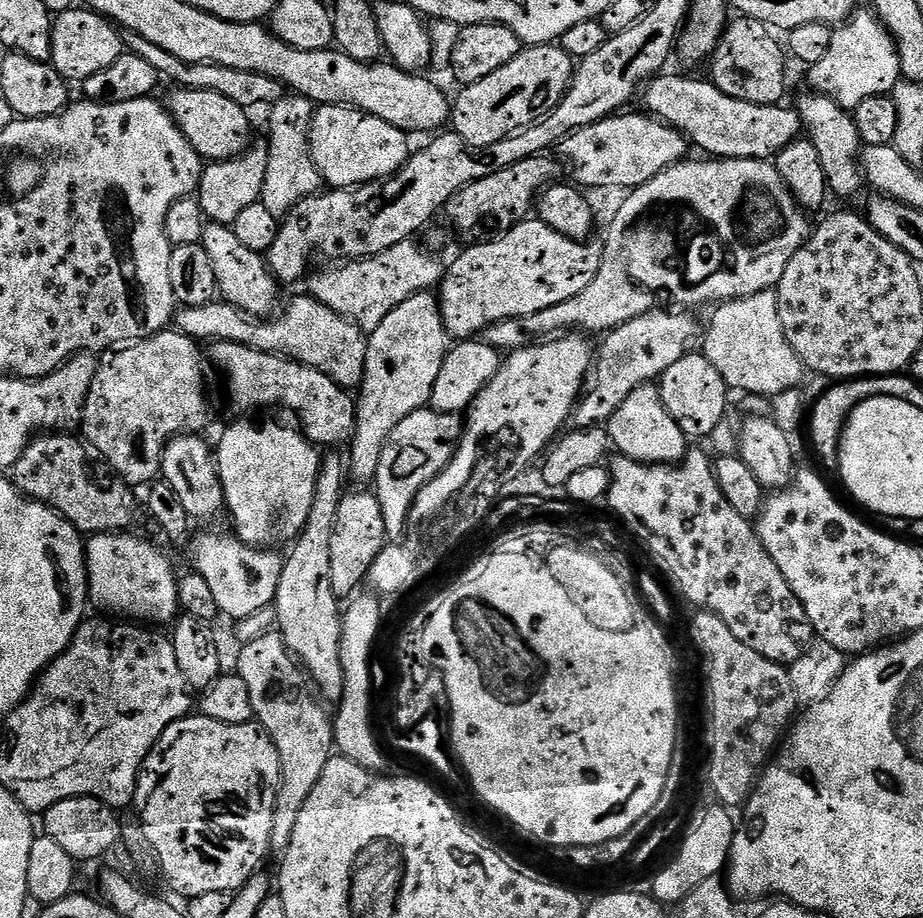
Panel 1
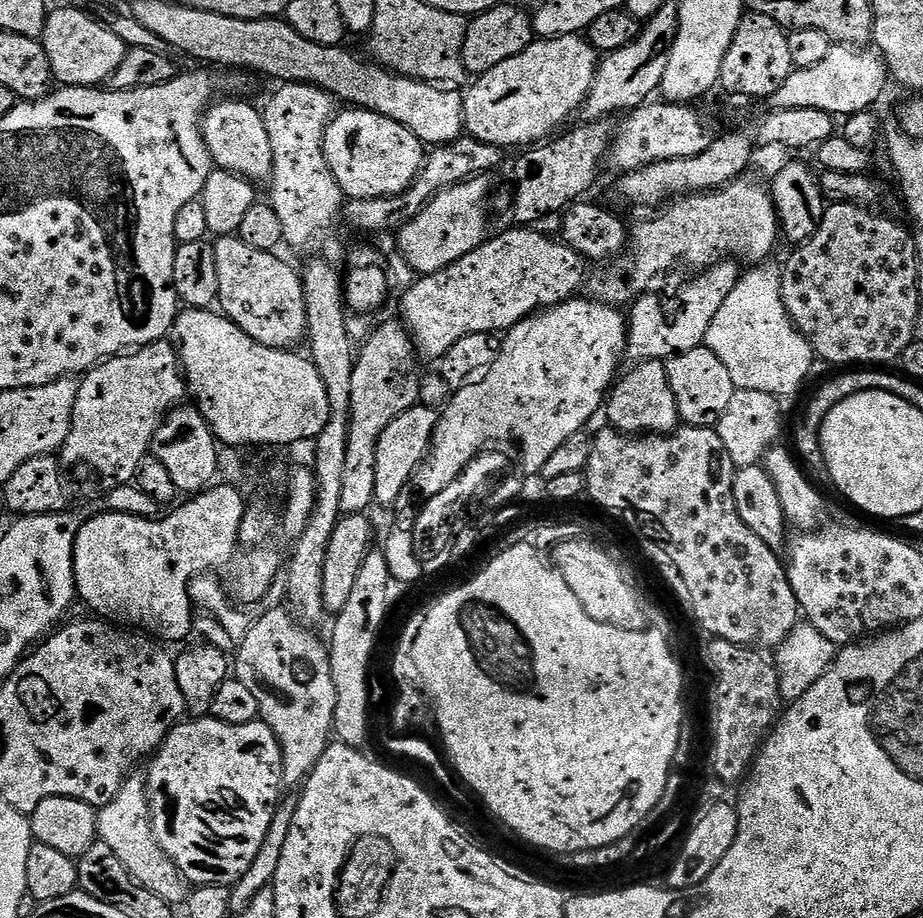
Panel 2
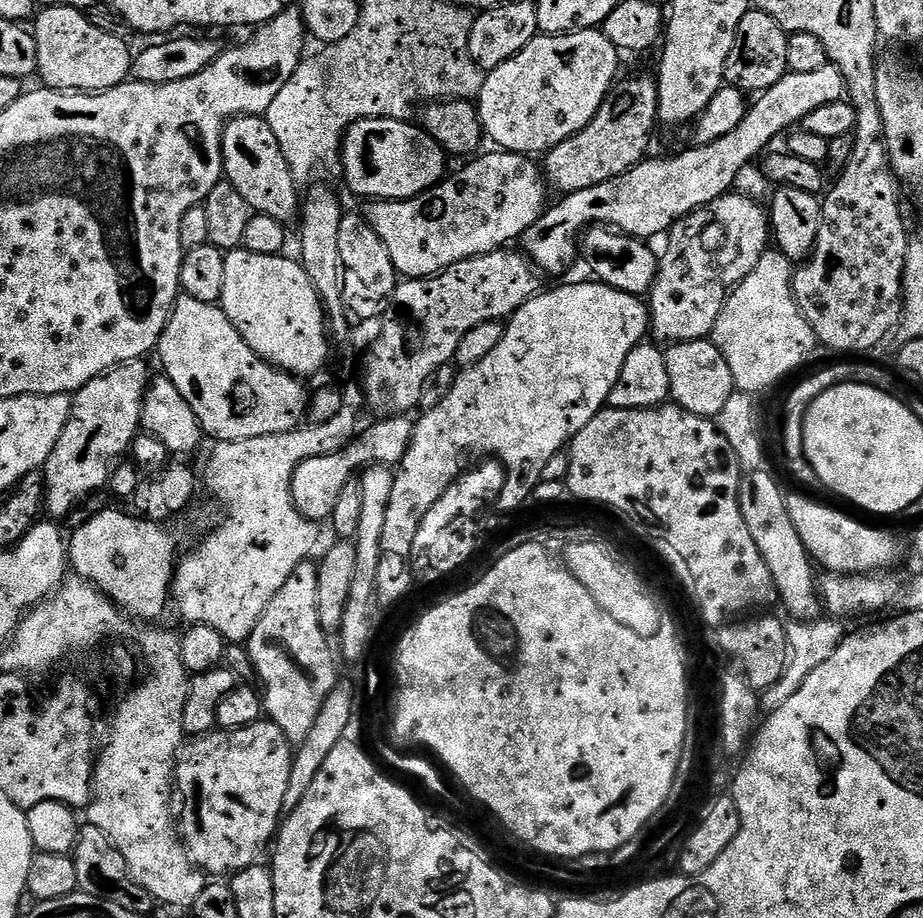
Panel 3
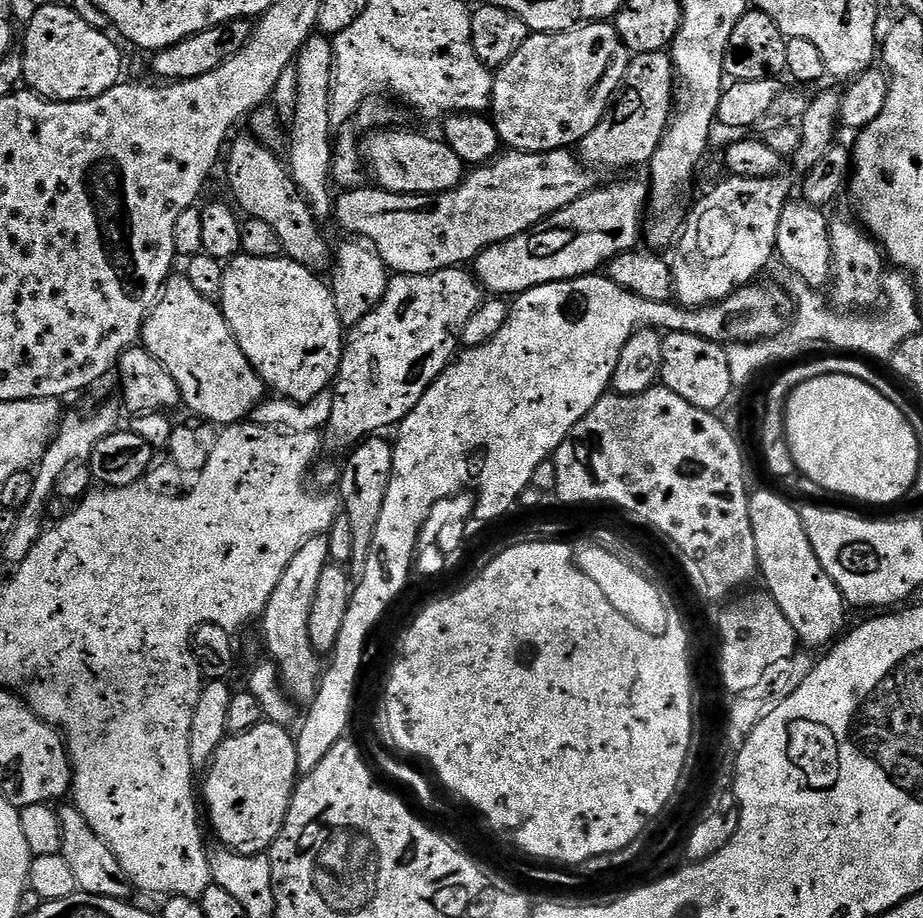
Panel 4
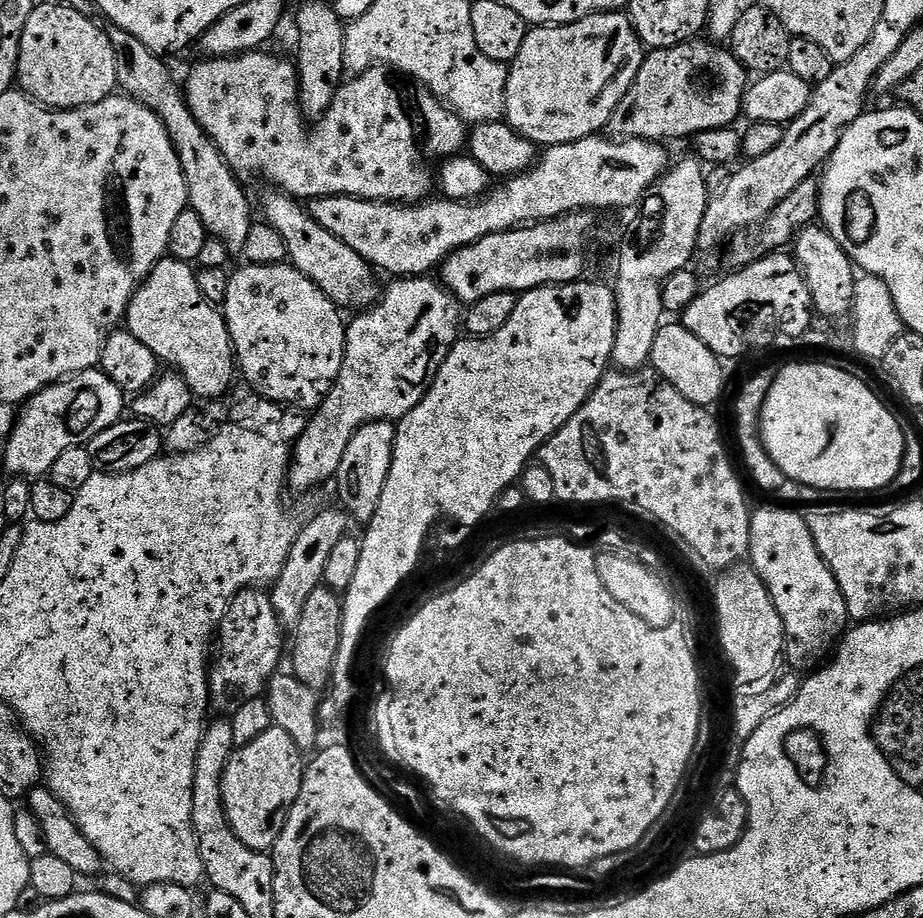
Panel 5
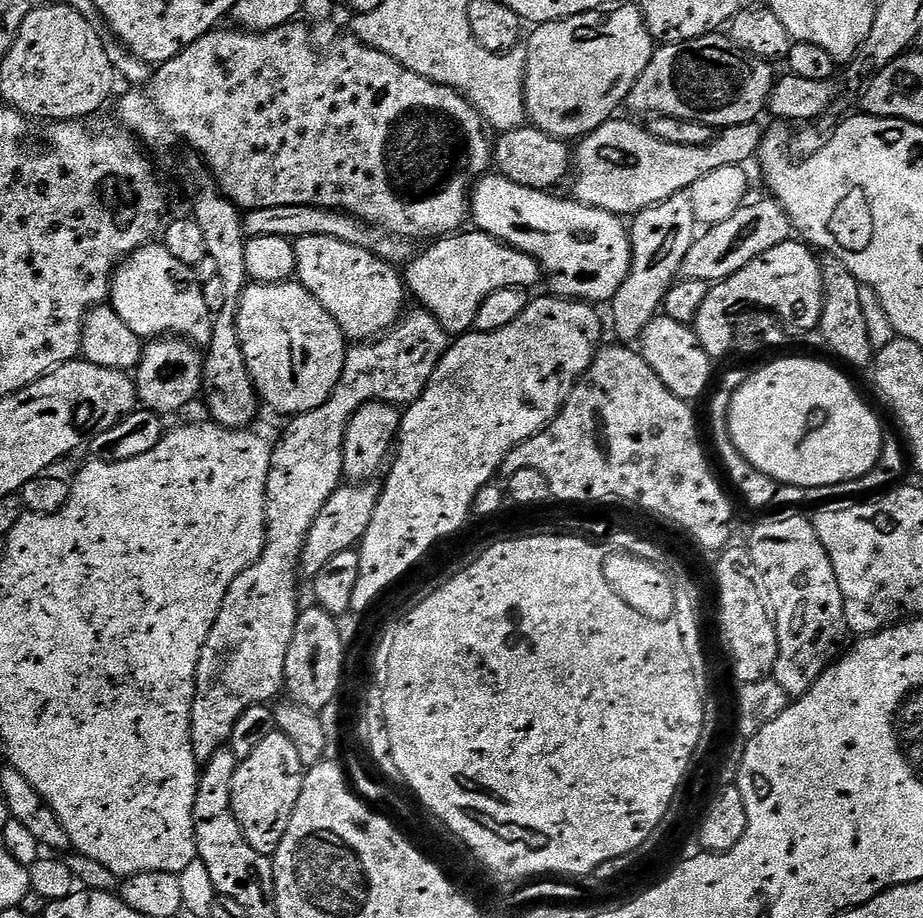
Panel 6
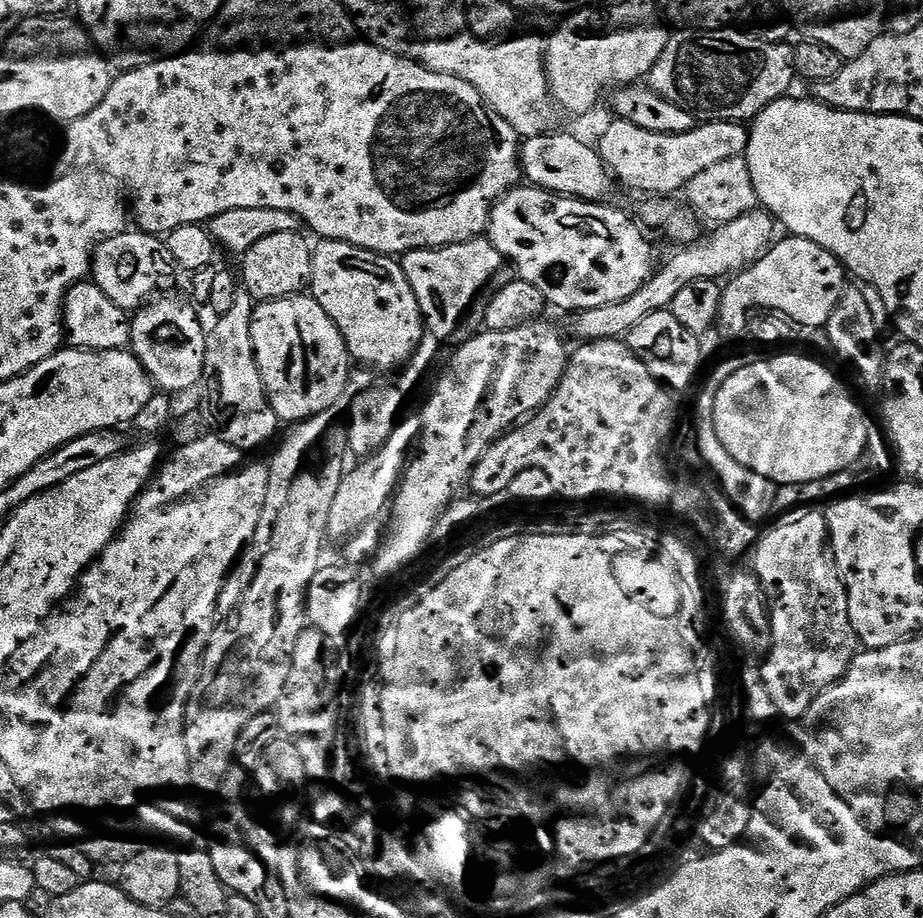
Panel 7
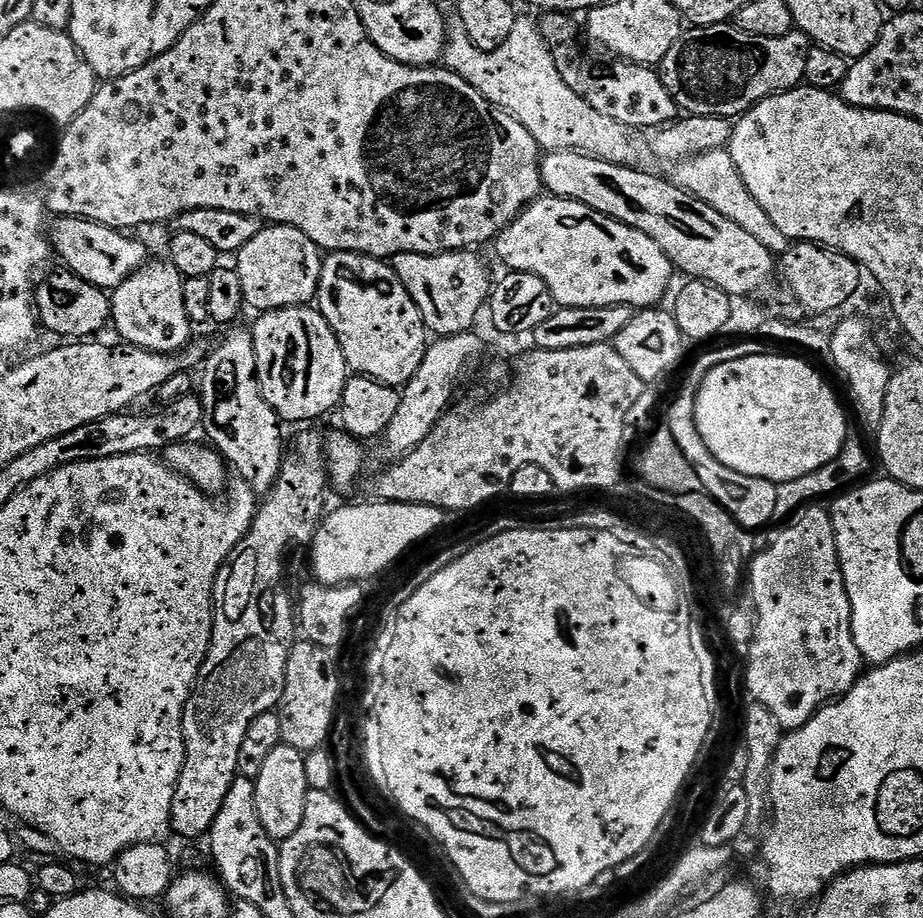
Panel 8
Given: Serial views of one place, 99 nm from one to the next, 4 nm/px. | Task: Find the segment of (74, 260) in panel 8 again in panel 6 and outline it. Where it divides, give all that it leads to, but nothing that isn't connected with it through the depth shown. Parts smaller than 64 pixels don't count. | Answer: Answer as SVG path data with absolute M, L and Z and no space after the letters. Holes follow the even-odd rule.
M163 243L144 244L116 265L116 271L112 273L110 303L118 318L122 318L122 322L126 322L126 326L130 326L130 330L134 330L134 334L141 338L164 338L175 334L191 340L197 346L206 346L212 340L214 313L206 306L204 286L198 282L192 268L178 262L178 258L174 258L174 254L170 254Z

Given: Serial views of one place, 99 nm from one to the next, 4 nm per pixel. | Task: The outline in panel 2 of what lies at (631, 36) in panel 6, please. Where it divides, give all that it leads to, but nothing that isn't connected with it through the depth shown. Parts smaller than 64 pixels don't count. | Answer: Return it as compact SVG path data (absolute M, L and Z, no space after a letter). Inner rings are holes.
M583 35L533 39L530 47L522 50L522 54L514 54L514 58L506 58L506 62L494 66L494 70L490 70L485 76L475 77L476 85L469 92L463 93L467 135L481 140L483 144L493 144L505 150L516 148L519 144L535 146L547 141L584 107L584 99L590 94L590 86L596 77L597 63L598 53Z

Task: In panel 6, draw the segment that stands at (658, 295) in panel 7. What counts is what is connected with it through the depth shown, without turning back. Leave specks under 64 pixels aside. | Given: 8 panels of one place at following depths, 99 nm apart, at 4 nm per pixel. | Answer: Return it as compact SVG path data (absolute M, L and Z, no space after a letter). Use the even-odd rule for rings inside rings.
M753 199L730 214L726 222L705 227L690 246L690 254L686 254L686 262L680 267L680 276L685 280L719 282L738 274L738 270L742 270L746 262L754 262L758 254L766 254L766 250L774 250L774 246L789 240L794 232L792 220L776 199L767 199Z

